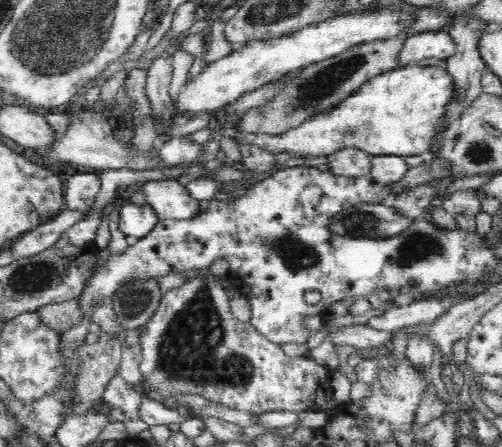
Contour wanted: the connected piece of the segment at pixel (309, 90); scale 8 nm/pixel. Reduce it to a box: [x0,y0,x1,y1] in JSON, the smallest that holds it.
[236,34,410,135]

